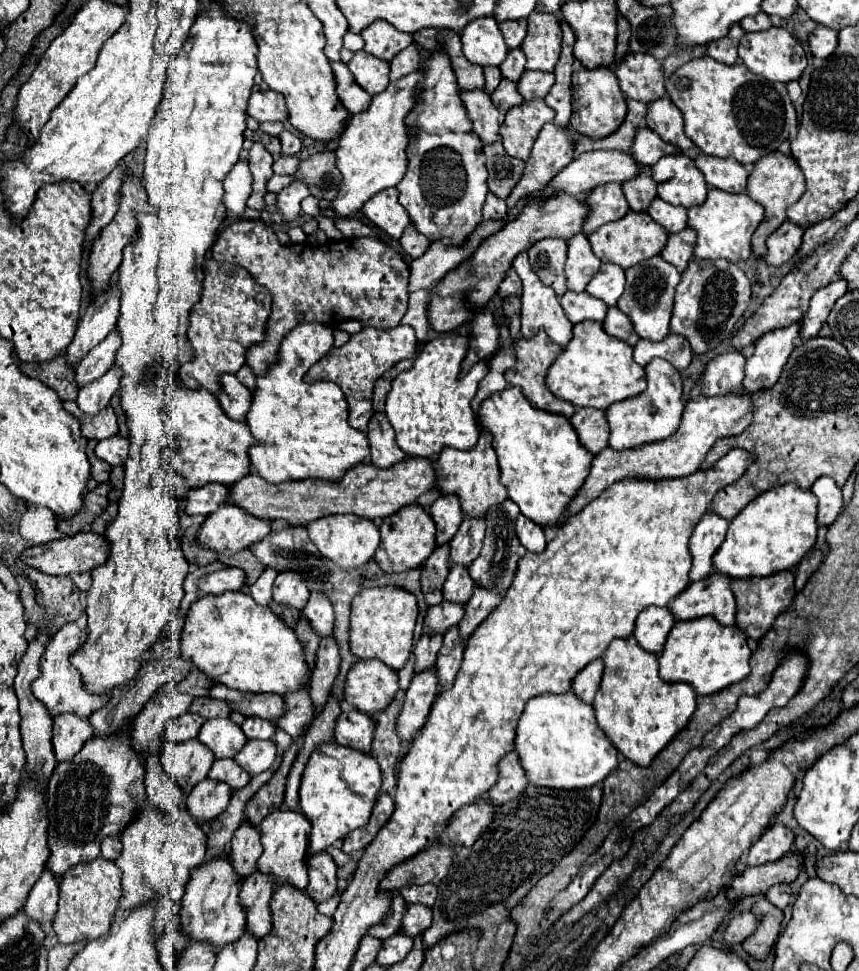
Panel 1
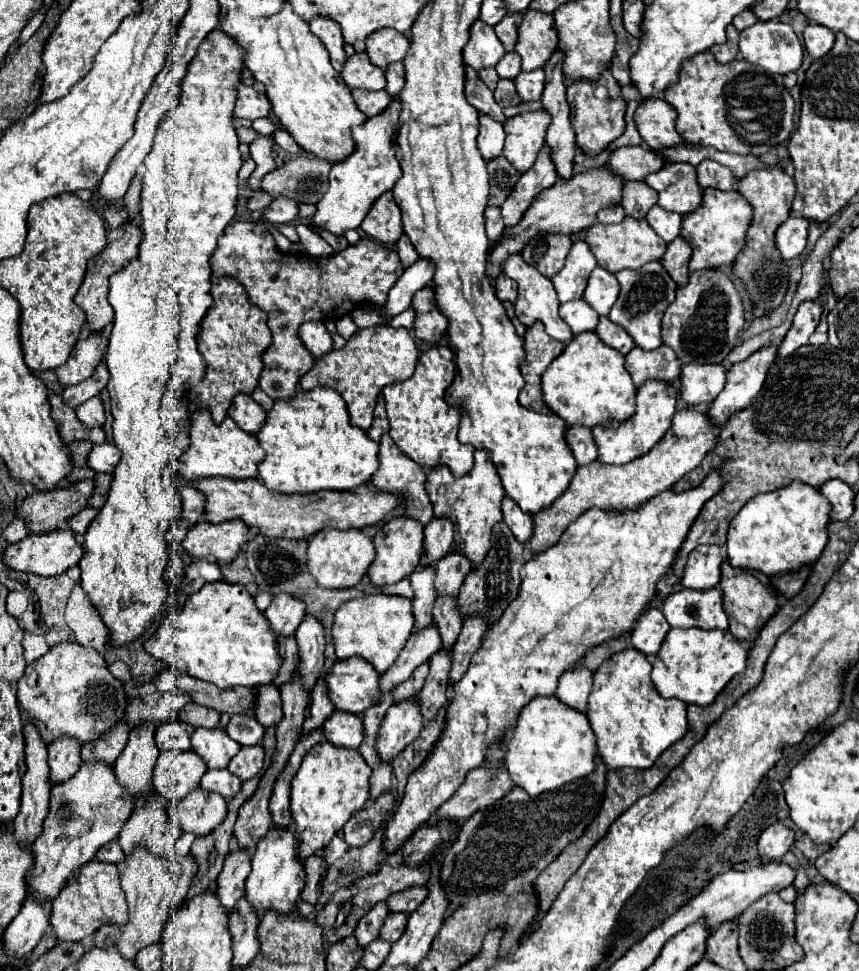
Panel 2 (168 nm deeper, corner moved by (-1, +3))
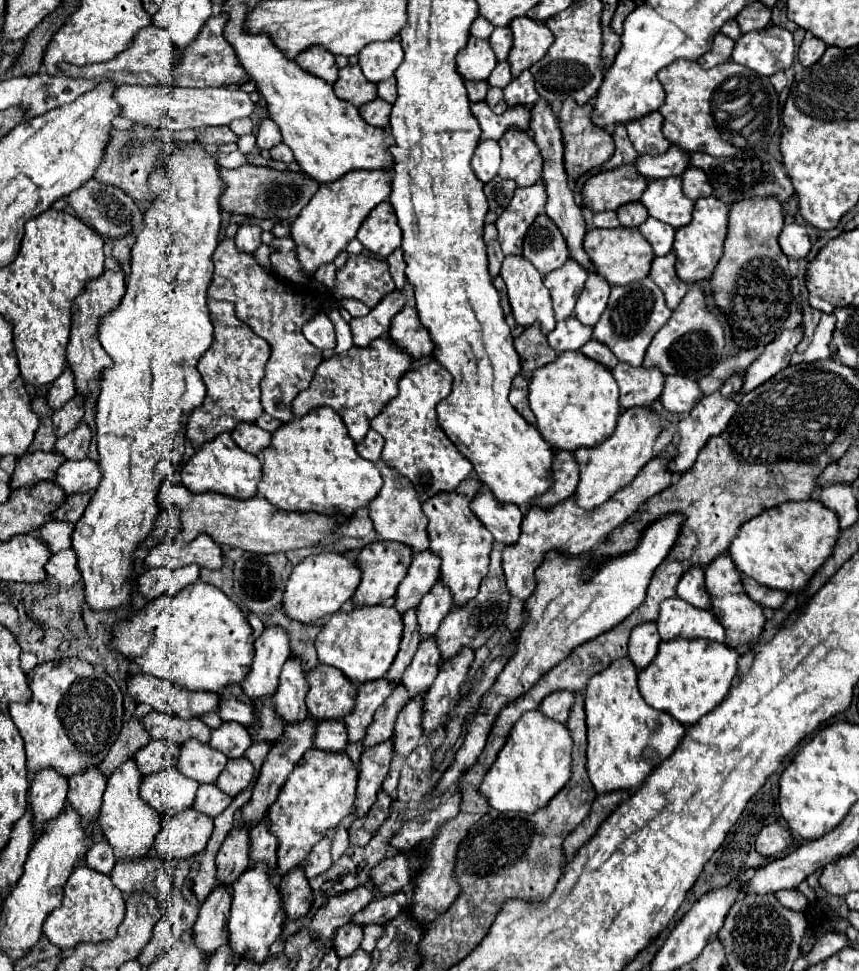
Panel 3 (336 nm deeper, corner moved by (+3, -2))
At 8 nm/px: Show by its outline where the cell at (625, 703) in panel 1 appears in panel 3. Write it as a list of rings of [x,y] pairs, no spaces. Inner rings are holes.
[[[627,657],[615,659],[605,671],[601,671],[589,679],[589,685],[583,693],[585,715],[587,715],[587,737],[589,737],[587,773],[589,773],[589,779],[597,793],[639,789],[645,783],[645,777],[677,749],[677,745],[681,743],[681,739],[685,735],[685,727],[681,723],[677,723],[677,719],[667,715],[665,711],[657,711],[657,709],[649,707],[643,701],[639,687],[637,687],[637,673],[639,673],[639,669],[633,667],[631,659],[627,659]]]

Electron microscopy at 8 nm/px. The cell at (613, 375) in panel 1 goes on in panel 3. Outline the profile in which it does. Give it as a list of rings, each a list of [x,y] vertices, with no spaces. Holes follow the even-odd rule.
[[[597,339],[585,343],[581,353],[565,351],[565,355],[559,355],[555,363],[537,369],[529,383],[529,405],[537,417],[537,429],[557,449],[575,451],[579,447],[595,447],[597,443],[603,443],[609,435],[613,435],[621,415],[621,407],[617,403],[617,383],[613,373],[605,371],[605,367],[613,369],[619,359],[613,351],[607,351],[605,345],[597,343]],[[581,353],[591,359],[585,359]],[[593,359],[599,363],[593,363]],[[601,363],[605,367],[601,367]]]

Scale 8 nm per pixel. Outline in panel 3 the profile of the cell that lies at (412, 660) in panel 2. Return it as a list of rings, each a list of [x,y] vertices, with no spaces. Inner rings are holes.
[[[375,679],[373,683],[361,683],[355,709],[351,715],[343,719],[349,731],[349,743],[365,737],[365,729],[373,721],[375,711],[385,703],[385,699],[395,691],[395,687],[397,685],[393,685],[389,679]]]

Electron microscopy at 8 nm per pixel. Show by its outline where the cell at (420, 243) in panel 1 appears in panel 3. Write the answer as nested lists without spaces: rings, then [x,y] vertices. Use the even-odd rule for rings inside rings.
[[[399,247],[397,251],[393,251],[393,255],[387,257],[387,263],[391,267],[391,275],[393,275],[393,281],[397,285],[397,289],[401,289],[407,279],[405,279],[405,261],[403,261],[403,249]]]

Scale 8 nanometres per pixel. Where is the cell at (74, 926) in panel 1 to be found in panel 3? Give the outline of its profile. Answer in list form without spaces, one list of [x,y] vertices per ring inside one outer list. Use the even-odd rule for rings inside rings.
[[[97,839],[97,843],[87,851],[85,865],[79,865],[73,875],[69,877],[63,893],[61,907],[53,909],[47,921],[43,923],[43,933],[47,939],[57,947],[75,947],[81,941],[105,941],[113,939],[117,933],[117,927],[121,925],[125,917],[125,899],[117,887],[113,887],[113,881],[109,877],[113,865],[115,865],[115,851],[109,847],[107,839]]]

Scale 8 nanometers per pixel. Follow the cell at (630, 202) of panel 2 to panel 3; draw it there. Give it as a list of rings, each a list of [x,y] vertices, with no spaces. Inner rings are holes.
[[[639,201],[625,203],[623,207],[617,209],[617,215],[619,215],[619,221],[623,227],[639,227],[649,217],[649,213],[645,211],[645,207]]]

